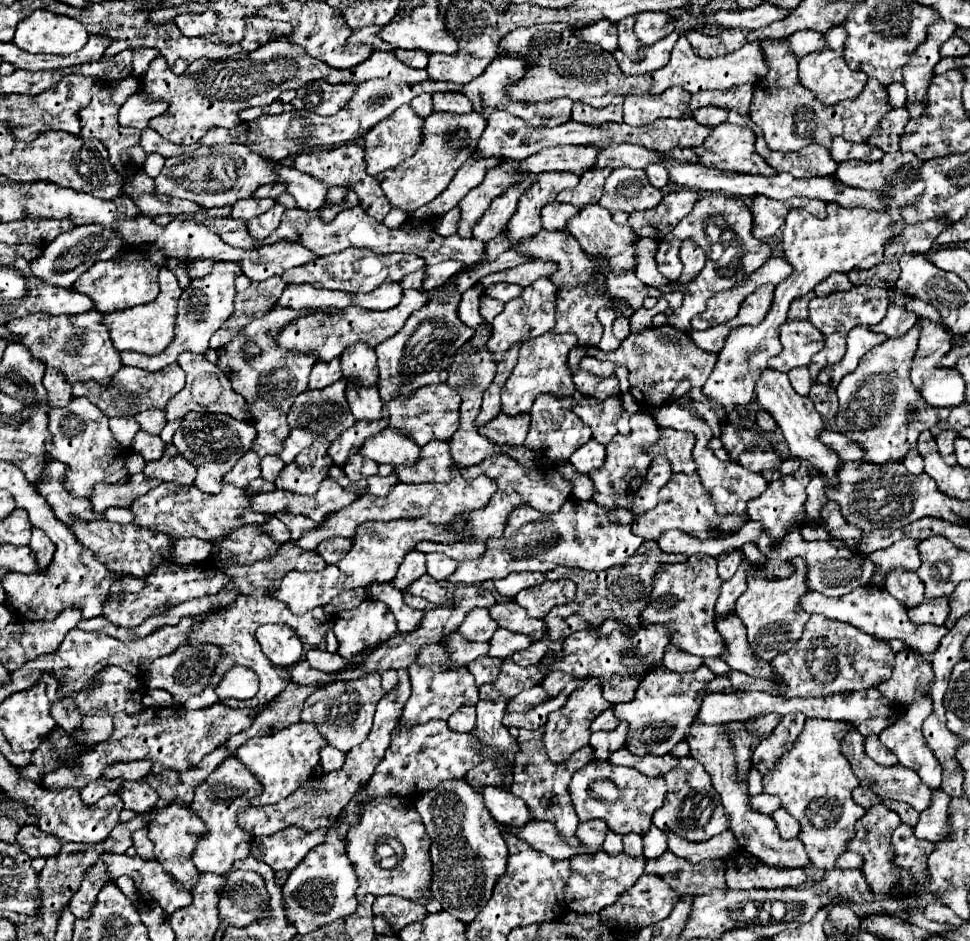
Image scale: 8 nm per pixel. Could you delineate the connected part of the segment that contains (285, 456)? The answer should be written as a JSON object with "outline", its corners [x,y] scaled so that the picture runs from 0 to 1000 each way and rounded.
{"outline":[[[351,403],[346,407],[342,407],[342,411],[334,411],[334,416],[313,416],[313,420],[305,422],[305,428],[301,430],[299,439],[297,439],[297,450],[299,450],[299,464],[297,471],[293,473],[293,479],[289,481],[289,488],[297,494],[303,490],[303,486],[313,477],[322,473],[322,467],[326,464],[334,464],[338,469],[346,469],[351,464],[353,458],[357,458],[367,445],[361,439],[359,426],[355,422],[355,413],[357,413],[357,403]]]}

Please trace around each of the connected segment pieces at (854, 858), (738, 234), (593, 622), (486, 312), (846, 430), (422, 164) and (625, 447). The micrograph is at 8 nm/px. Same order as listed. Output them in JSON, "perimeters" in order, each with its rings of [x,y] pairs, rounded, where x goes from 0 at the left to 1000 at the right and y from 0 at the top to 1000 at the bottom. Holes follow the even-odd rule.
{"perimeters":[[[[872,904],[862,915],[862,921],[866,921],[866,923],[889,923],[889,919],[891,919],[891,911],[887,906],[878,906],[878,904]]],[[[744,205],[724,209],[718,216],[713,228],[705,231],[705,235],[701,235],[695,241],[695,245],[689,248],[689,252],[685,252],[685,256],[680,256],[678,269],[676,269],[676,279],[678,279],[680,290],[691,294],[691,296],[701,294],[699,267],[701,267],[701,258],[705,254],[713,254],[713,256],[722,258],[722,262],[726,265],[726,269],[730,273],[728,284],[707,303],[703,326],[695,328],[695,333],[689,337],[689,345],[709,354],[711,352],[711,339],[726,330],[728,318],[732,318],[738,311],[751,309],[751,307],[759,305],[759,301],[767,299],[775,288],[779,288],[784,282],[788,282],[794,275],[796,265],[788,256],[775,254],[775,228],[773,228],[769,214],[759,211],[759,209],[751,209],[751,207],[744,207]],[[740,265],[744,265],[744,269],[740,269]],[[736,269],[740,269],[738,275],[734,275]]],[[[676,575],[672,577],[664,577],[656,590],[649,592],[649,598],[645,600],[635,600],[629,603],[627,607],[619,607],[619,609],[608,609],[608,607],[586,607],[586,603],[577,603],[569,609],[563,611],[563,615],[573,617],[573,615],[588,615],[594,620],[596,628],[594,628],[594,637],[581,645],[571,645],[565,651],[563,664],[565,664],[565,675],[561,677],[561,681],[557,683],[548,683],[544,690],[534,692],[528,700],[532,705],[536,705],[538,709],[544,709],[548,705],[555,705],[561,694],[565,683],[573,681],[575,677],[586,677],[592,671],[600,671],[600,668],[616,668],[625,658],[633,658],[639,660],[652,668],[660,668],[662,666],[662,649],[666,647],[666,643],[670,641],[670,628],[676,615],[676,609],[680,607],[682,600],[693,600],[693,598],[705,598],[709,592],[707,590],[693,590],[693,588],[682,588],[680,581],[676,579]]],[[[497,313],[497,318],[495,318],[495,333],[497,333],[497,337],[499,337],[503,343],[507,343],[507,339],[509,339],[518,328],[520,328],[520,322],[515,322],[515,320],[507,318],[507,316]]],[[[944,345],[934,356],[926,360],[915,360],[907,369],[895,373],[887,388],[878,396],[870,399],[870,403],[862,411],[866,424],[862,458],[874,462],[874,467],[885,469],[893,477],[891,488],[895,490],[930,490],[938,477],[944,477],[944,467],[948,458],[959,456],[979,441],[979,435],[957,433],[957,428],[948,424],[948,418],[938,405],[938,388],[948,356],[946,352],[948,348]],[[936,445],[940,445],[940,450],[936,450]]],[[[447,118],[445,122],[441,122],[437,129],[437,152],[433,154],[433,160],[429,160],[429,165],[425,165],[410,177],[388,186],[400,214],[406,220],[425,226],[429,224],[429,220],[435,220],[437,216],[449,211],[464,197],[476,173],[489,165],[487,156],[491,156],[491,148],[495,148],[501,133],[503,131],[495,120],[466,122]]],[[[656,439],[649,445],[649,454],[652,454],[652,462],[641,464],[635,462],[627,473],[625,473],[625,492],[623,496],[608,501],[608,509],[612,513],[612,526],[610,532],[614,537],[625,539],[627,543],[633,541],[652,541],[652,532],[656,522],[660,520],[660,513],[664,511],[664,505],[672,492],[672,488],[668,486],[668,479],[674,471],[678,471],[680,467],[680,452],[676,447],[674,441],[668,439]]]]}

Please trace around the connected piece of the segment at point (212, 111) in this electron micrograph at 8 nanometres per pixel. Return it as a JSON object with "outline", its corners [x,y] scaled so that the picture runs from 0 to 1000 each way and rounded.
{"outline":[[[278,44],[260,56],[247,56],[235,63],[219,63],[210,69],[208,75],[200,80],[181,80],[175,75],[169,61],[161,61],[144,86],[148,99],[165,99],[165,105],[169,105],[175,112],[173,118],[157,126],[153,135],[163,139],[169,148],[177,152],[200,154],[219,135],[231,135],[231,137],[243,135],[247,131],[245,120],[249,116],[278,112],[289,103],[289,99],[297,95],[309,95],[313,88],[334,84],[338,88],[371,90],[390,82],[404,86],[419,86],[419,88],[431,88],[441,84],[437,73],[425,75],[414,65],[410,65],[408,58],[402,54],[388,54],[379,65],[363,73],[351,75],[338,71],[336,67],[330,67],[328,63],[322,63],[320,58],[315,58],[311,50],[305,50],[299,44]]]}

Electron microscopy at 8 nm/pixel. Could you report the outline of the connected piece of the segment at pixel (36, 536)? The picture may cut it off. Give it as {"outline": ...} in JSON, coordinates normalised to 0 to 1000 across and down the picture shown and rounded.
{"outline":[[[33,562],[33,575],[31,575],[33,586],[37,588],[37,594],[41,598],[41,603],[47,603],[54,592],[56,592],[56,577],[49,573],[49,569],[43,562]]]}

